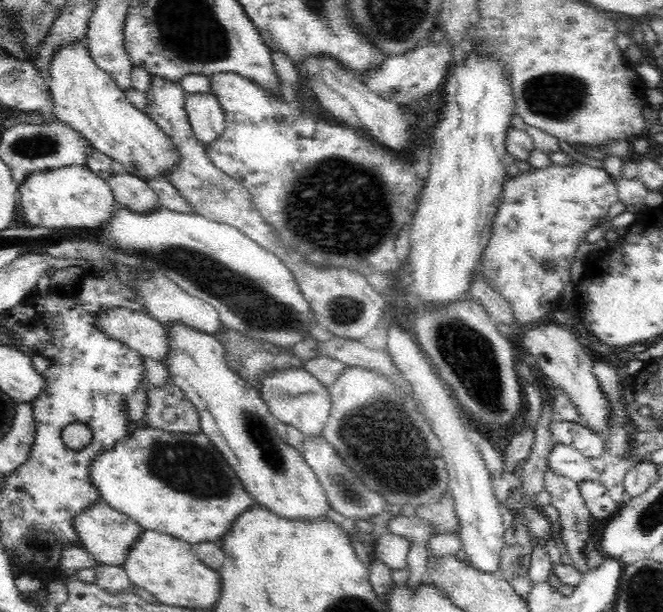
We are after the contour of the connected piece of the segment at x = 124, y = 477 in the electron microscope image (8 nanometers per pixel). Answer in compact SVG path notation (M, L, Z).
M138 425L131 429L130 434L124 437L112 450L106 450L102 454L98 454L92 464L90 464L90 479L94 487L97 488L102 501L106 502L113 510L119 511L121 514L128 516L133 522L142 526L145 530L157 531L163 534L168 534L183 542L199 544L200 542L213 542L222 538L228 533L232 524L254 504L250 493L246 491L243 483L240 481L234 469L228 464L228 461L223 457L223 454L212 444L212 441L201 431L198 434L170 434L157 428Z

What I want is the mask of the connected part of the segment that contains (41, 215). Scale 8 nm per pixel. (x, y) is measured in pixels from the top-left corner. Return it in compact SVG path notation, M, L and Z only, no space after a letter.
M80 164L32 172L18 185L18 192L18 204L21 205L26 222L31 226L102 230L105 224L110 224L114 212L118 210L111 186L87 166Z

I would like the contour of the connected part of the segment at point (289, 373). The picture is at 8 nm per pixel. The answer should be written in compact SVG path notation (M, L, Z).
M284 367L266 373L261 378L259 393L268 405L272 416L284 424L296 427L305 439L323 432L328 416L330 416L332 404L330 391L304 367Z

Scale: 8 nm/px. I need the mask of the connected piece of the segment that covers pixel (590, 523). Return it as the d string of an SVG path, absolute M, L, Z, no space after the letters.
M548 466L544 471L544 491L550 494L552 497L550 504L560 513L558 522L562 529L562 540L566 545L568 556L570 556L574 568L586 577L590 570L595 570L600 564L603 564L607 556L603 555L603 551L600 550L599 528L594 527L596 520L591 516L585 504L580 486L566 476L556 475Z

